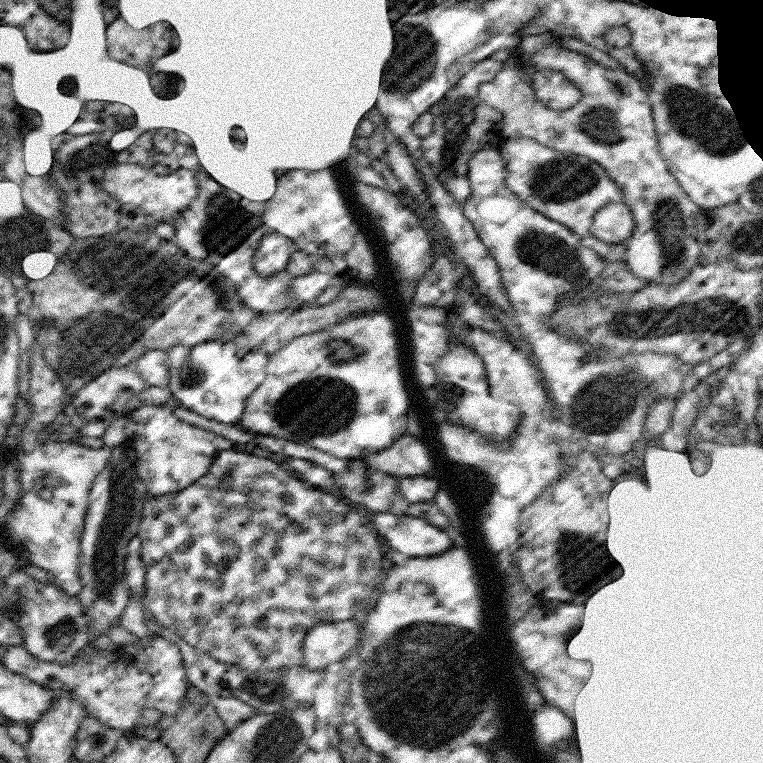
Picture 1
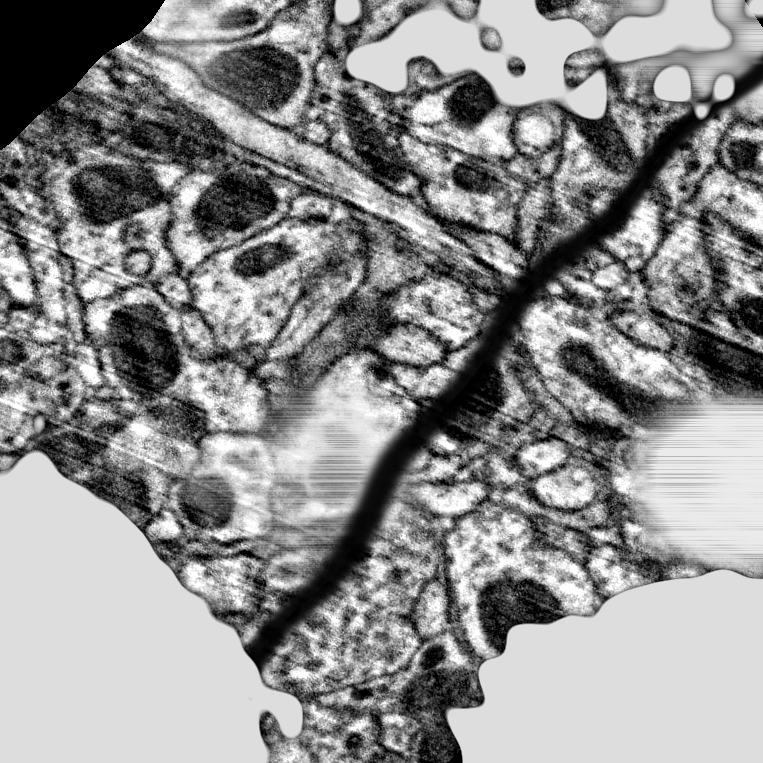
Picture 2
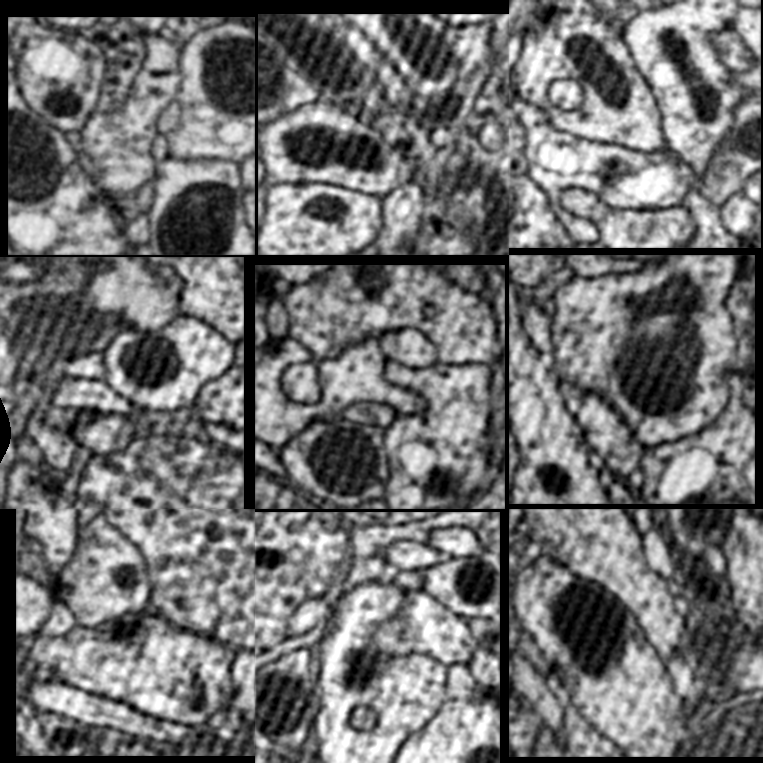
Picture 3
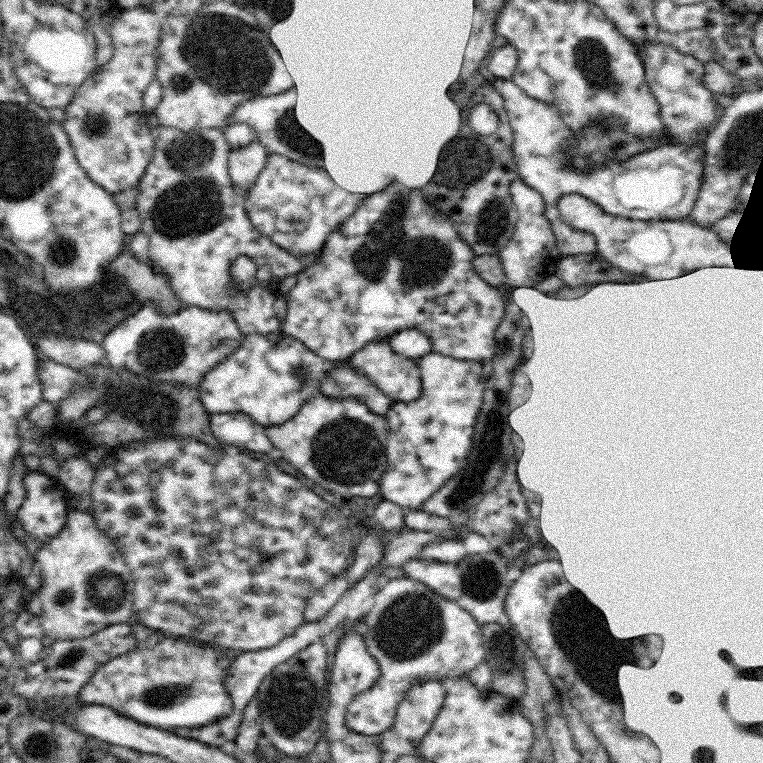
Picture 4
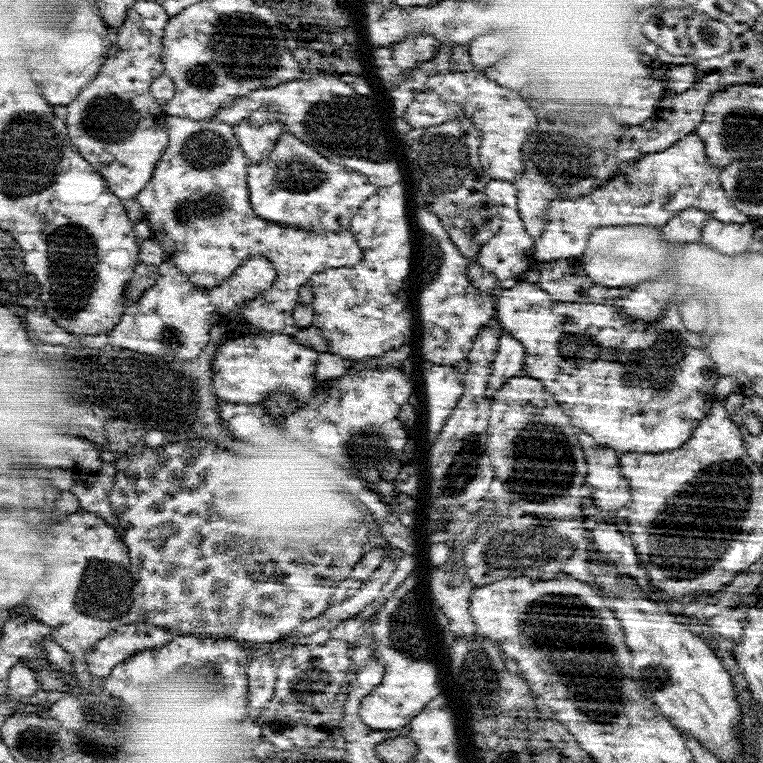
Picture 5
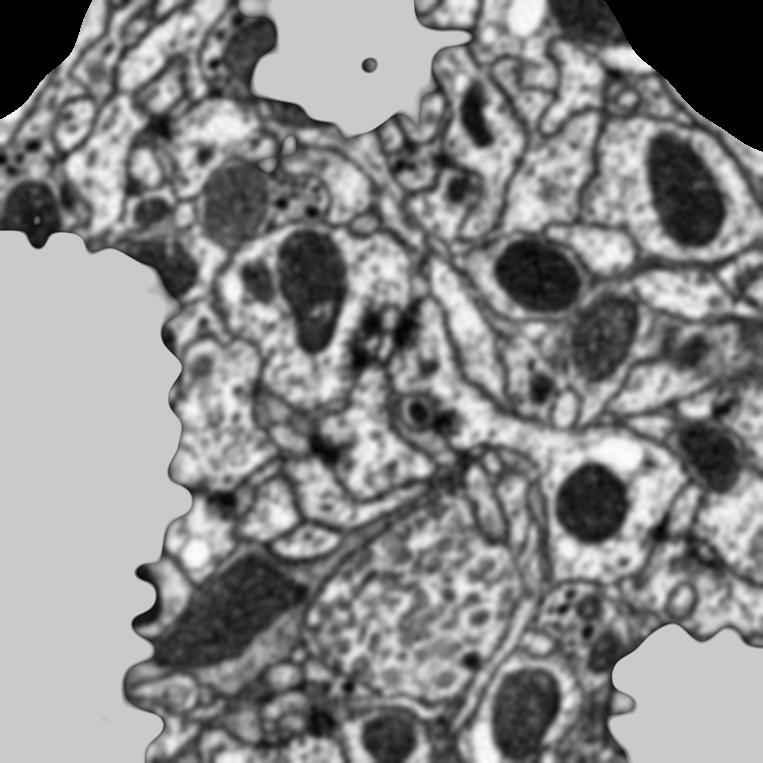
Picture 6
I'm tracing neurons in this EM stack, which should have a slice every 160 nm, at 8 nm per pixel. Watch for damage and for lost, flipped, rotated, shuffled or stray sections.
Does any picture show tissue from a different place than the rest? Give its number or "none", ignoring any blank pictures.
none

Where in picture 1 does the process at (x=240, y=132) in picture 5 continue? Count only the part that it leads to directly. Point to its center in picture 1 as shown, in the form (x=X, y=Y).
(x=271, y=258)

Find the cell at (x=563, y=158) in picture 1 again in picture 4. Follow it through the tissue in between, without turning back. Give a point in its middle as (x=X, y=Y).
(x=662, y=184)

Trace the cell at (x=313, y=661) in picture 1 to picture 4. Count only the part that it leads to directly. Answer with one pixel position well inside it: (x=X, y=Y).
(x=324, y=600)

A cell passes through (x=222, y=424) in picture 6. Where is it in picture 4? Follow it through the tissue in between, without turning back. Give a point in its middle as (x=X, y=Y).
(x=197, y=227)

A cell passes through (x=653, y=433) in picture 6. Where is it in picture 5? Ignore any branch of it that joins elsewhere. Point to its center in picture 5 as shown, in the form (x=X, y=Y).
(x=448, y=586)

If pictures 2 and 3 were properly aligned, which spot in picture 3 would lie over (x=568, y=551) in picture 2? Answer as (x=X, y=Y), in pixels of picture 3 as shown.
(x=444, y=641)

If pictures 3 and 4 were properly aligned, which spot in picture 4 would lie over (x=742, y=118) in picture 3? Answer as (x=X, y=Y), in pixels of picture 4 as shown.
(x=744, y=125)

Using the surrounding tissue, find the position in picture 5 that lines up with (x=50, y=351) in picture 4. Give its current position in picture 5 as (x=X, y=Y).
(x=60, y=350)

